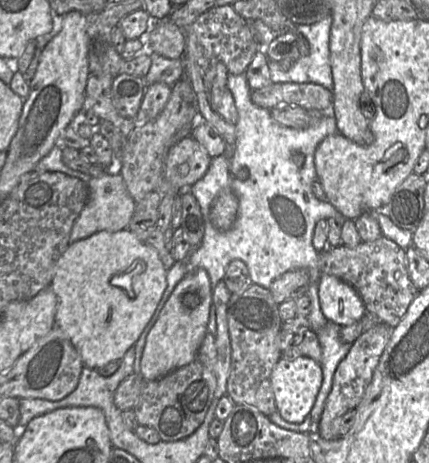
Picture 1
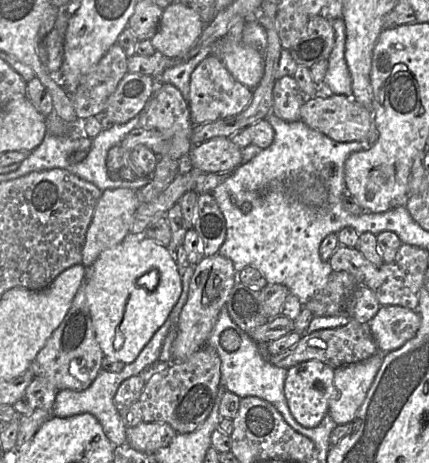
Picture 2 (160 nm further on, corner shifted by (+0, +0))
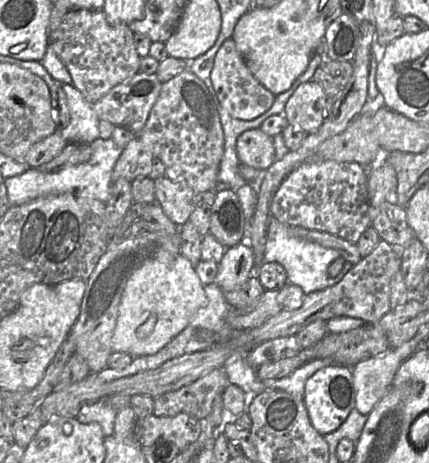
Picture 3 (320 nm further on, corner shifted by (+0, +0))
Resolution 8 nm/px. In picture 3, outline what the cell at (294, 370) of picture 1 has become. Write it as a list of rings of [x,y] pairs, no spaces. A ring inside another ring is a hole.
[[[331,365],[319,369],[306,381],[302,398],[310,422],[319,434],[326,435],[337,430],[355,409],[356,395],[351,367]]]

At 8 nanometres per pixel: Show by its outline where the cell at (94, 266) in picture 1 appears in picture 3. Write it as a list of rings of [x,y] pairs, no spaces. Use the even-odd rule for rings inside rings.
[[[181,254],[170,261],[150,261],[136,270],[123,291],[111,347],[133,357],[153,355],[183,331],[204,305],[204,284],[195,266]]]

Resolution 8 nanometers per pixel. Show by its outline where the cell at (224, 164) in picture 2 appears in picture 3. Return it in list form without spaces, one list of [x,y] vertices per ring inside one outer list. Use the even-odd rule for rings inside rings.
[[[260,128],[243,132],[237,139],[236,151],[240,164],[267,170],[275,158],[274,137]]]

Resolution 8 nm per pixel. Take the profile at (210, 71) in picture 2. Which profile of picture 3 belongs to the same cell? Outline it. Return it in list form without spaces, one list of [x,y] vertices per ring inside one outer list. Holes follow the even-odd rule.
[[[232,38],[227,39],[218,50],[210,80],[219,106],[236,119],[249,121],[261,116],[272,107],[276,98],[253,76]]]

